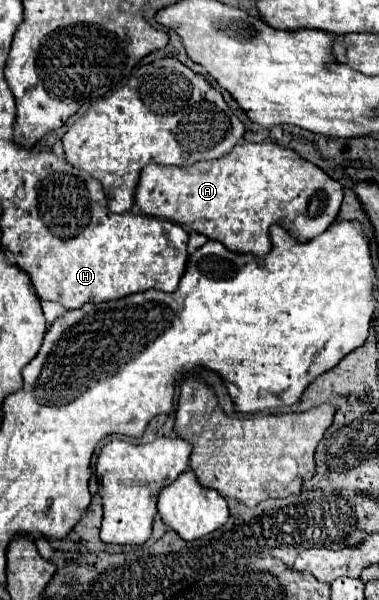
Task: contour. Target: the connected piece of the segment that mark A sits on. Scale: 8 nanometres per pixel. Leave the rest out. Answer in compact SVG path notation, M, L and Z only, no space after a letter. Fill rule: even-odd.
M242 143L232 149L226 157L214 161L200 161L186 167L160 167L148 165L142 169L134 203L140 207L144 215L162 217L174 223L180 223L208 239L220 241L226 249L234 253L252 253L264 257L270 249L268 227L278 223L282 225L296 241L306 243L320 233L324 233L336 219L342 203L342 185L332 181L322 169L298 157L296 151L284 149L276 143Z

